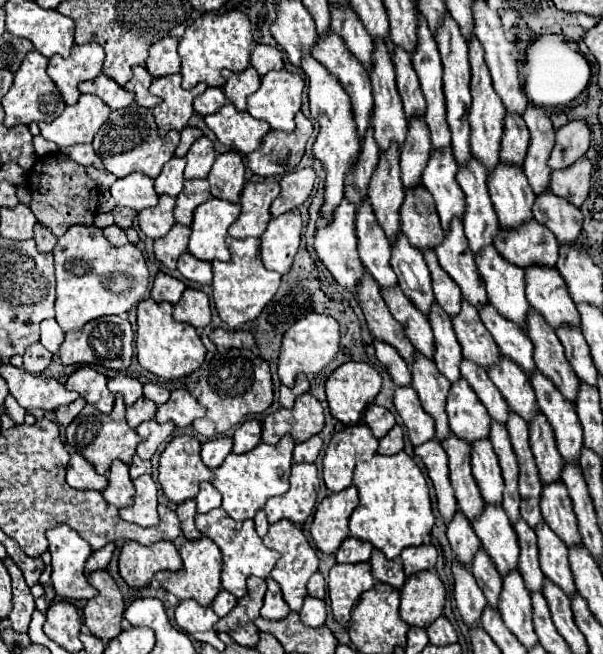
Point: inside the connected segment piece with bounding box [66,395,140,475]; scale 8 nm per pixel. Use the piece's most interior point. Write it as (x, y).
(100, 438)

